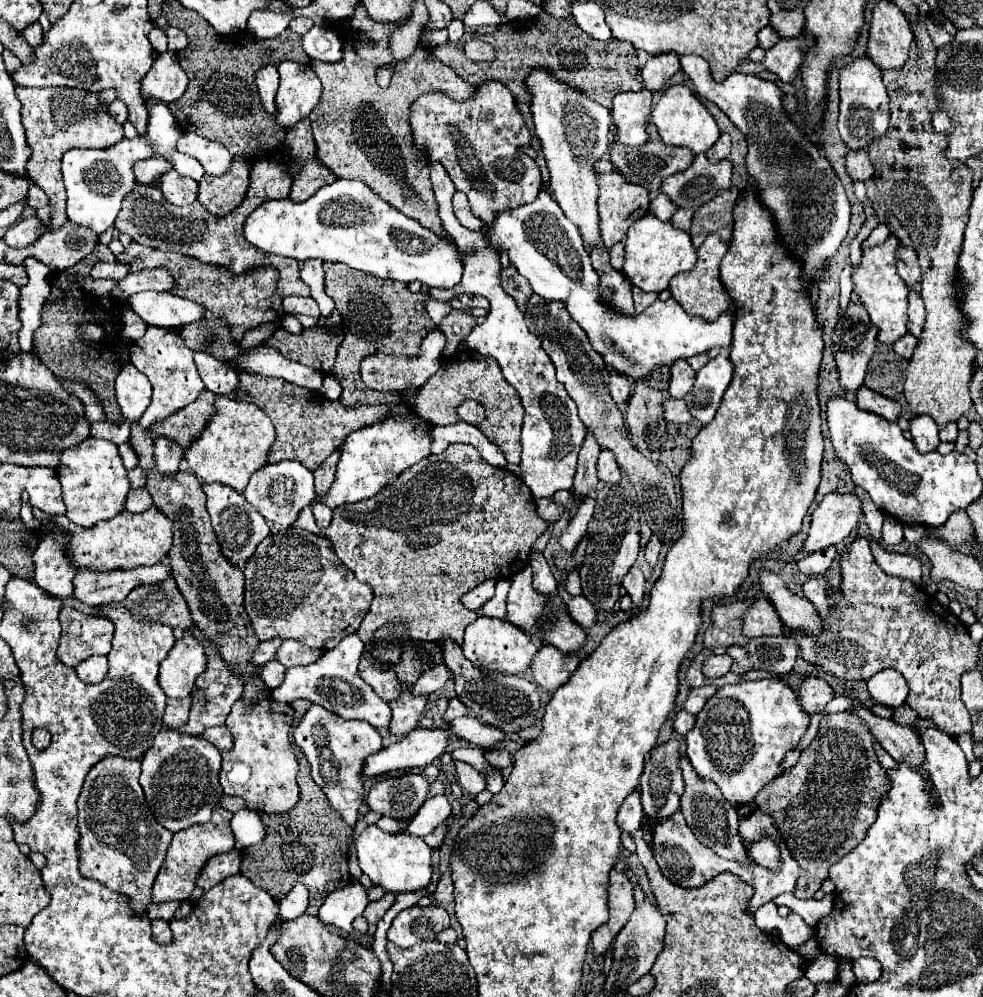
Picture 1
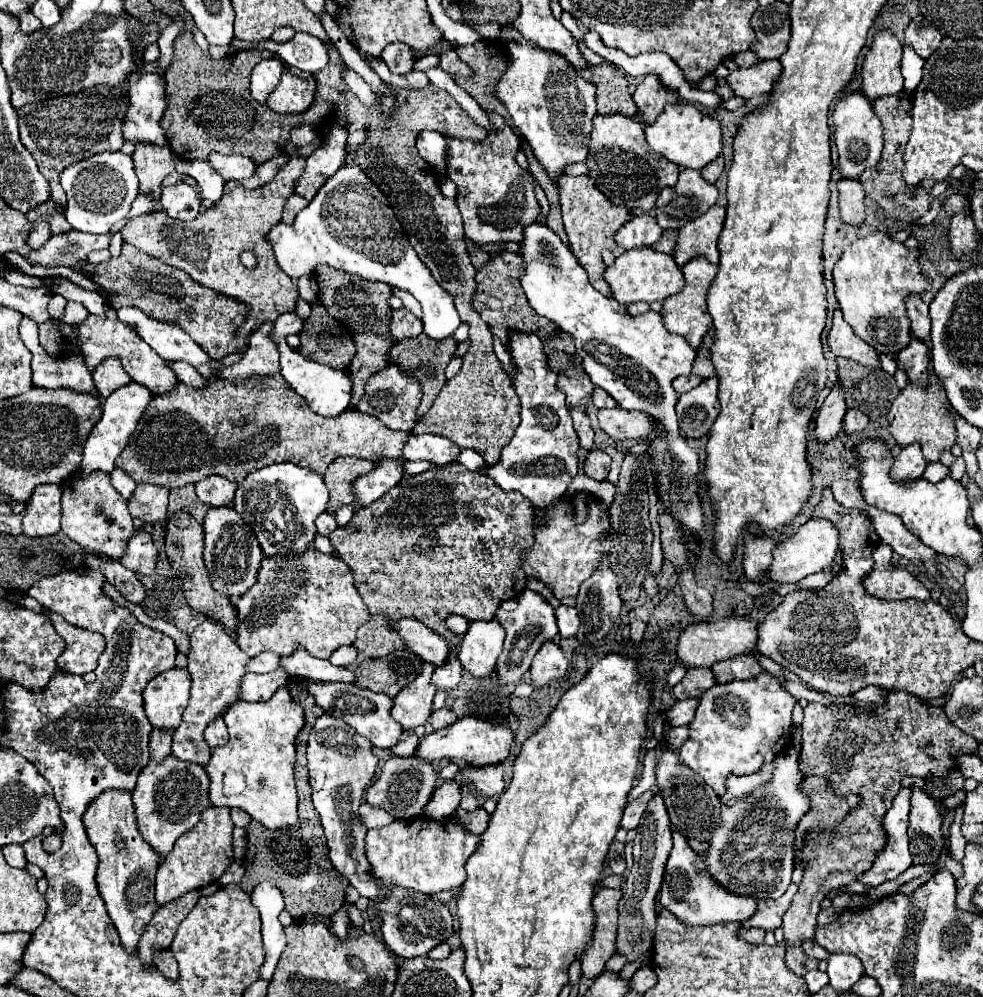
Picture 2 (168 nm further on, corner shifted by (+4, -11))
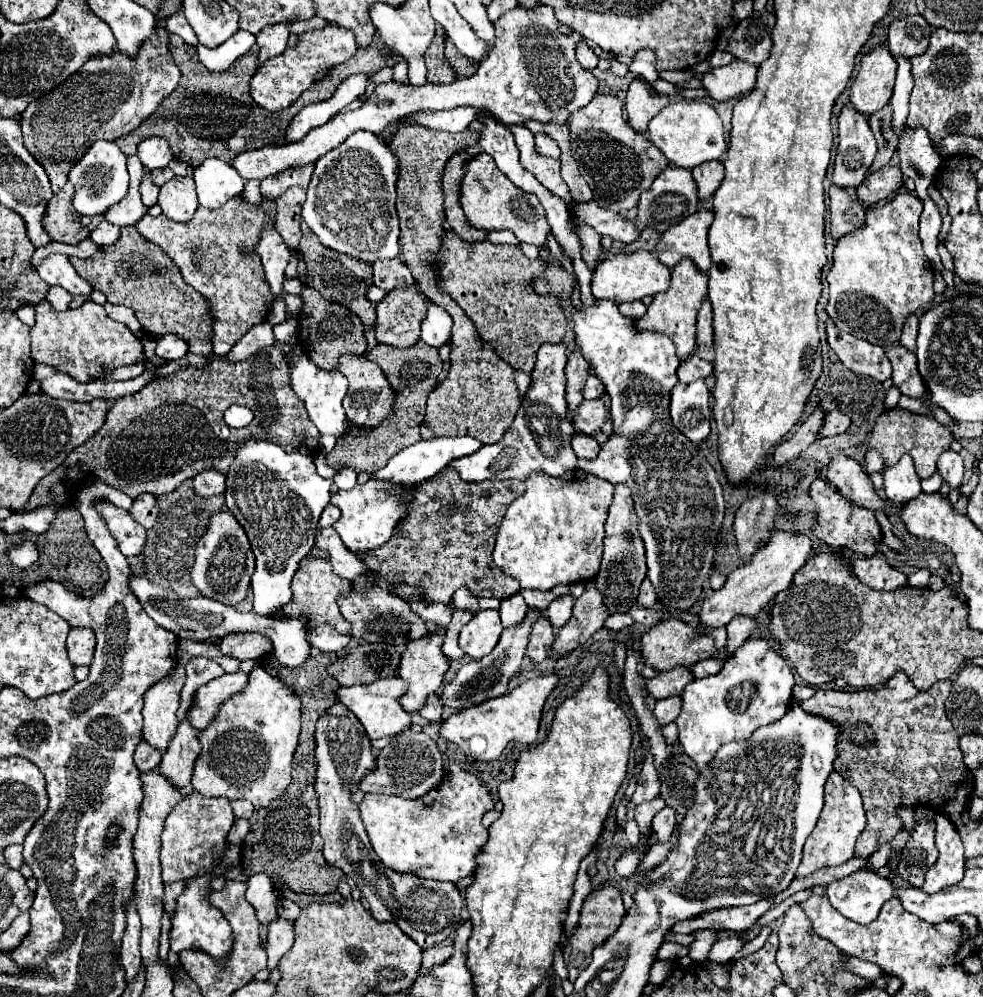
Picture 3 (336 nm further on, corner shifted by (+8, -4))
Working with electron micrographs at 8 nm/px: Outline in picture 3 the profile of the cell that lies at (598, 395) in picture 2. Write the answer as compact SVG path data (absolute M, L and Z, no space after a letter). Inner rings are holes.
M588 375L588 381L584 385L584 399L602 399L606 393L604 383L596 375Z

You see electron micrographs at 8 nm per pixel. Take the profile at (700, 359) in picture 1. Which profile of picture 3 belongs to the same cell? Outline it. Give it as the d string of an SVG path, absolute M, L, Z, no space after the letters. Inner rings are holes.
M704 299L700 311L698 311L698 323L696 323L696 345L712 345L712 305L708 299Z

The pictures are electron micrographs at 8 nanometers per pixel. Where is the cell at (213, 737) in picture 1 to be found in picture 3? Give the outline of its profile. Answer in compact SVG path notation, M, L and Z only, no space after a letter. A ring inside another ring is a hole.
M240 669L236 673L226 673L202 685L194 693L194 705L190 709L192 727L196 727L198 731L204 731L204 727L208 727L214 721L224 701L230 699L230 695L240 693L246 685L248 685L248 675Z

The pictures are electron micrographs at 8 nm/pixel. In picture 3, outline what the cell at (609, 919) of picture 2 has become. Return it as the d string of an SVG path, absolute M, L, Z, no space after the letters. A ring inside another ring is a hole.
M602 885L600 889L594 889L582 905L582 913L580 913L580 927L578 931L570 937L566 949L564 949L564 961L570 973L570 981L574 981L580 971L584 971L584 967L588 967L588 963L592 961L592 947L604 943L604 939L608 939L608 935L612 935L616 931L616 927L620 927L622 917L626 915L624 905L622 905L622 895L614 885Z

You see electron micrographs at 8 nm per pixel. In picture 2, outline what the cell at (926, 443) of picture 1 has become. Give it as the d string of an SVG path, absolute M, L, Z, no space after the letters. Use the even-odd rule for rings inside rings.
M908 446L902 448L900 456L894 458L894 464L890 468L890 478L894 482L902 480L918 480L926 470L924 456L920 454L920 446Z

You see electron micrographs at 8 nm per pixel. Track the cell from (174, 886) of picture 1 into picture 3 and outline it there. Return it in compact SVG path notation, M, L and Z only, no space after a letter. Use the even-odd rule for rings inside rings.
M196 791L188 793L184 801L180 801L172 813L166 817L164 833L162 833L162 881L174 883L184 881L196 875L212 873L220 855L226 849L226 835L232 827L234 813L230 809L230 801L224 797L208 799Z

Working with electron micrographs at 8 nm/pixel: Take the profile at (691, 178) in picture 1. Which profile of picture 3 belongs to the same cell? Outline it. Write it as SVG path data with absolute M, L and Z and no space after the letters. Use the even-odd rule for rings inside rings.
M668 167L668 169L664 169L664 173L658 175L658 179L652 183L652 187L640 195L636 221L644 227L654 227L660 233L664 233L670 225L678 223L680 217L692 215L698 209L698 203L700 203L700 199L698 199L698 191L696 191L692 173L688 169Z

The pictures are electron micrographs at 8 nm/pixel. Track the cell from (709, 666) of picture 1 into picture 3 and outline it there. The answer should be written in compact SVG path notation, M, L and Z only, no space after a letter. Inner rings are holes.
M676 667L666 673L660 673L654 679L648 679L646 689L654 699L666 699L672 695L682 695L684 687L692 681L692 671L688 667Z

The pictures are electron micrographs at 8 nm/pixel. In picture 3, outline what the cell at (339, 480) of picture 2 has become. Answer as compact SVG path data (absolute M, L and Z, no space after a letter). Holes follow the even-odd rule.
M420 339L420 365L412 365L412 347L400 349L400 347L388 347L386 343L378 343L368 355L368 359L382 367L392 389L398 395L394 413L384 423L374 427L372 435L368 435L366 439L364 437L340 439L340 443L336 443L336 447L326 455L326 463L330 467L350 467L356 473L372 475L378 469L382 469L394 453L420 441L420 423L424 419L426 399L428 393L436 387L438 375L442 373L442 359L438 355L438 349L428 347L428 343L424 343L422 339Z

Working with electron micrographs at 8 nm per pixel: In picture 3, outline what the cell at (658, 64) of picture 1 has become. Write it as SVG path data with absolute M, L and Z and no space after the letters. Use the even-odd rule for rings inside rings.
M634 79L630 83L628 95L626 95L626 113L628 113L628 123L634 127L634 131L642 133L648 125L648 121L660 113L662 107L668 105L666 95L658 95L648 83L642 79Z

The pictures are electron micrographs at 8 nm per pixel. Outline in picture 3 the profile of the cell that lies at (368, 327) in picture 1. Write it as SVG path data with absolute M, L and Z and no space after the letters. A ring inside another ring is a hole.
M302 221L302 241L298 245L298 279L308 285L314 287L316 291L320 291L320 295L332 303L340 303L344 307L348 307L352 313L356 313L360 317L360 321L364 323L364 331L374 329L376 323L376 305L366 297L366 291L374 285L372 283L372 265L336 253L328 247L324 247L318 237L306 227L306 223Z

